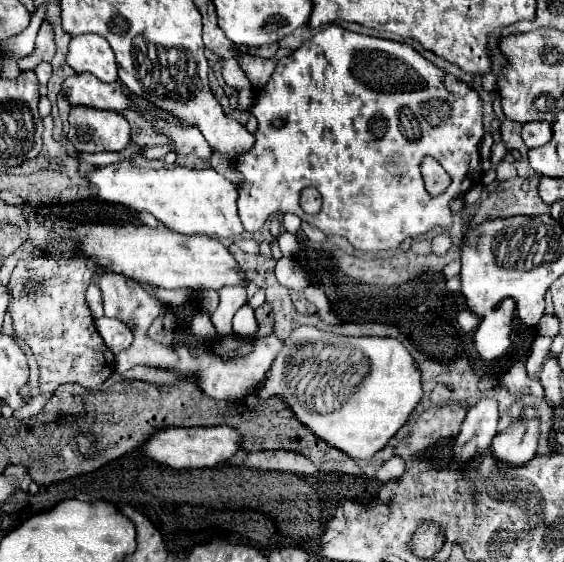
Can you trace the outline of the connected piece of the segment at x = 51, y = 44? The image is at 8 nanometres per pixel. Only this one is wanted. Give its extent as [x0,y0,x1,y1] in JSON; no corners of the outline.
[17,21,56,72]

